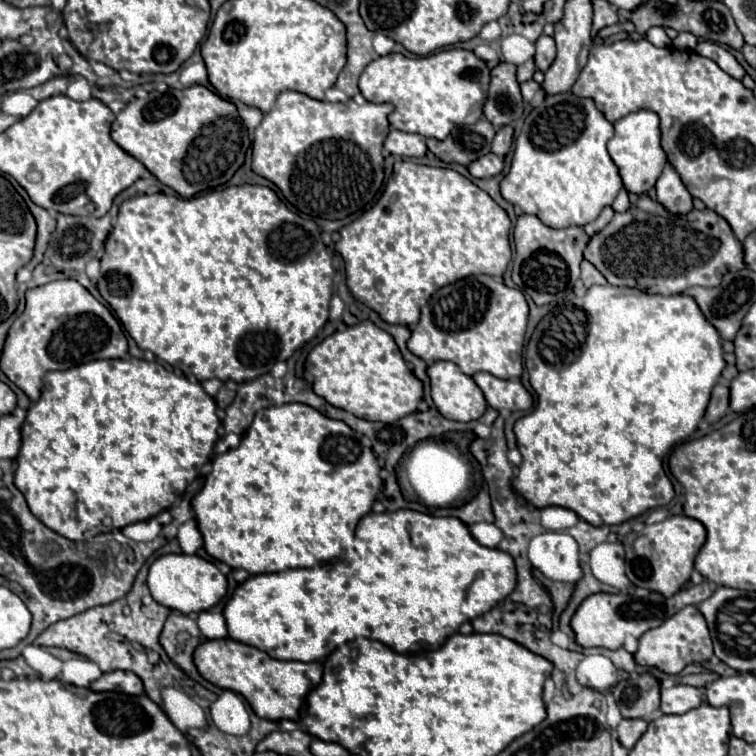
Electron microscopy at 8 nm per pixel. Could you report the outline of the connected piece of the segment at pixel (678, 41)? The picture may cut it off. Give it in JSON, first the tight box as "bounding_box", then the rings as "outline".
{"bounding_box":[672,33,698,51],"outline":[[[680,33],[672,43],[674,43],[676,49],[688,49],[688,51],[692,51],[696,47],[698,39],[692,33]]]}

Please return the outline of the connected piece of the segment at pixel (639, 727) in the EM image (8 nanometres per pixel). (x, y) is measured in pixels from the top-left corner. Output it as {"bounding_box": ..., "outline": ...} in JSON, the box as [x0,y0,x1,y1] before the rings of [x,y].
{"bounding_box":[616,719,648,749],"outline":[[[622,719],[622,723],[616,727],[620,745],[630,749],[640,739],[640,735],[646,731],[646,727],[648,727],[648,721],[644,719]]]}

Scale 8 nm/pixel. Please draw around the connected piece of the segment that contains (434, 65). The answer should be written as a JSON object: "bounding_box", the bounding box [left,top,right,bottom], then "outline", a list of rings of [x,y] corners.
{"bounding_box":[360,49,490,139],"outline":[[[446,49],[426,57],[404,57],[400,53],[390,53],[374,59],[360,75],[360,93],[366,97],[366,101],[394,105],[394,113],[388,117],[394,129],[434,139],[446,139],[456,125],[476,123],[476,119],[482,117],[482,107],[488,99],[488,85],[490,85],[488,65],[466,49]]]}

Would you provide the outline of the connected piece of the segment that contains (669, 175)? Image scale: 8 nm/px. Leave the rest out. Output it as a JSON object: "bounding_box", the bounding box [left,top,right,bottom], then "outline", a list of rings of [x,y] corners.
{"bounding_box":[656,163,692,215],"outline":[[[666,163],[664,173],[656,181],[656,199],[672,213],[686,215],[692,209],[692,195],[682,183],[680,175],[672,167],[672,163]]]}

